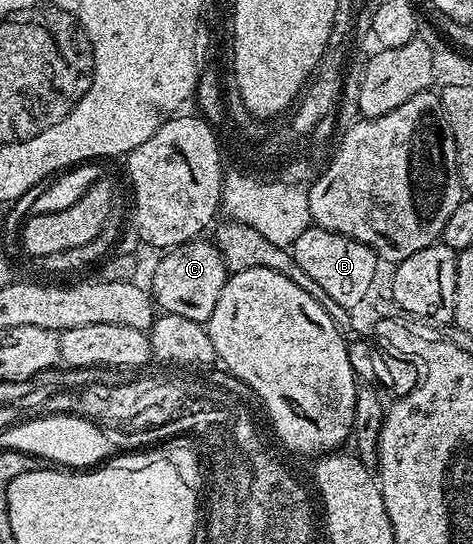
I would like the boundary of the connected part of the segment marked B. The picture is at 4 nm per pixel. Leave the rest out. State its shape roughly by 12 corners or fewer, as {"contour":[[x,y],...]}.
{"contour":[[311,226],[292,253],[340,306],[370,292],[378,255]]}

